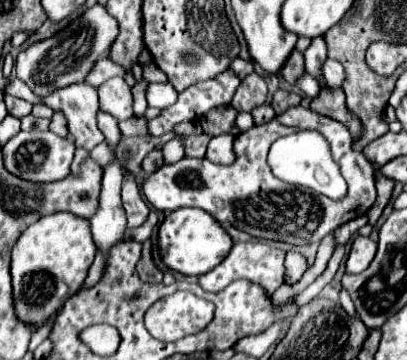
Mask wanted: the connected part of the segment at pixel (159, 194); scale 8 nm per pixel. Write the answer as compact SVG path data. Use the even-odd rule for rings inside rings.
M297 105L265 125L255 125L253 129L239 133L233 145L236 159L231 165L215 165L207 159L183 157L173 165L163 165L151 177L147 177L143 183L143 191L147 201L157 211L169 213L181 207L199 207L213 215L217 221L229 221L231 225L251 233L253 237L285 241L291 245L317 243L343 223L365 215L371 207L373 165L365 159L363 153L355 153L351 143L351 133L341 121L335 121L331 117L313 113L311 109ZM301 129L317 129L319 133L325 133L325 139L331 143L333 157L343 169L345 181L349 183L349 193L345 199L333 201L311 189L283 183L271 173L267 165L267 153L271 143L279 137L297 133Z

